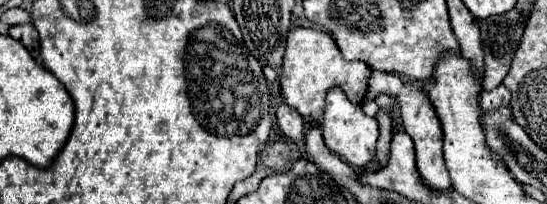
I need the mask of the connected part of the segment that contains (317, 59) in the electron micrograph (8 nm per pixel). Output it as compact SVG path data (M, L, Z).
M297 27L287 37L287 49L281 65L281 95L289 107L293 107L305 123L319 123L325 111L325 95L331 87L341 87L353 105L361 105L367 93L367 79L371 69L361 61L345 61L331 35L317 29Z

